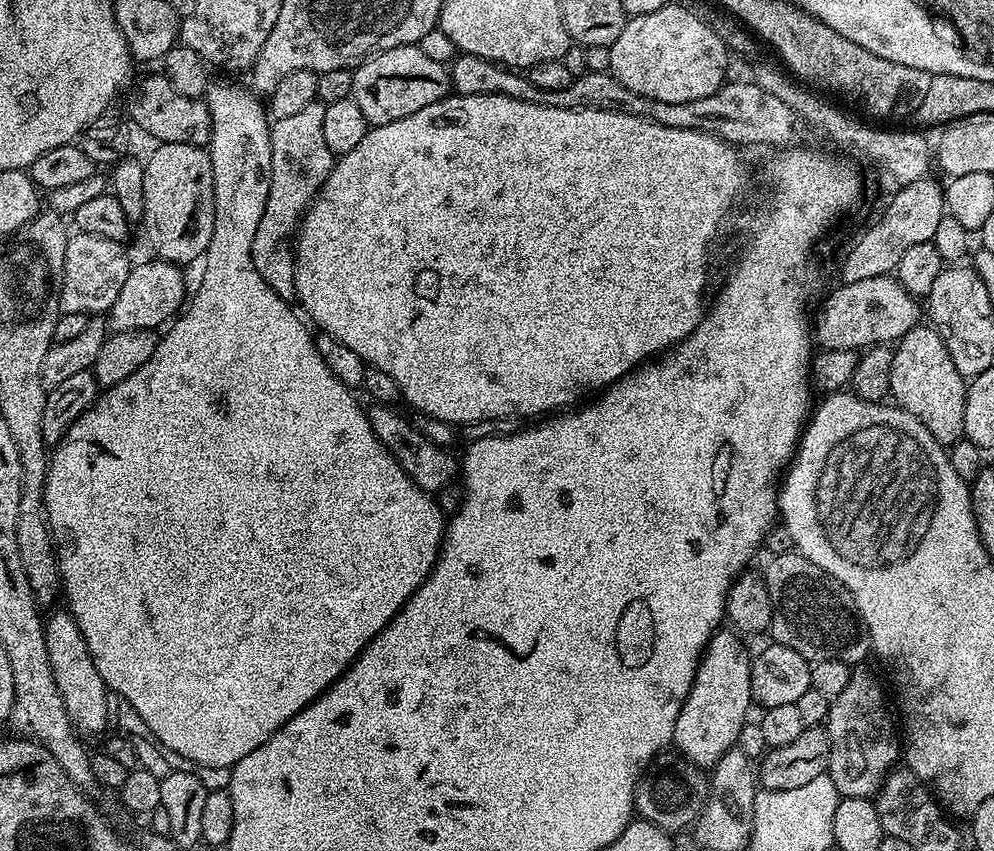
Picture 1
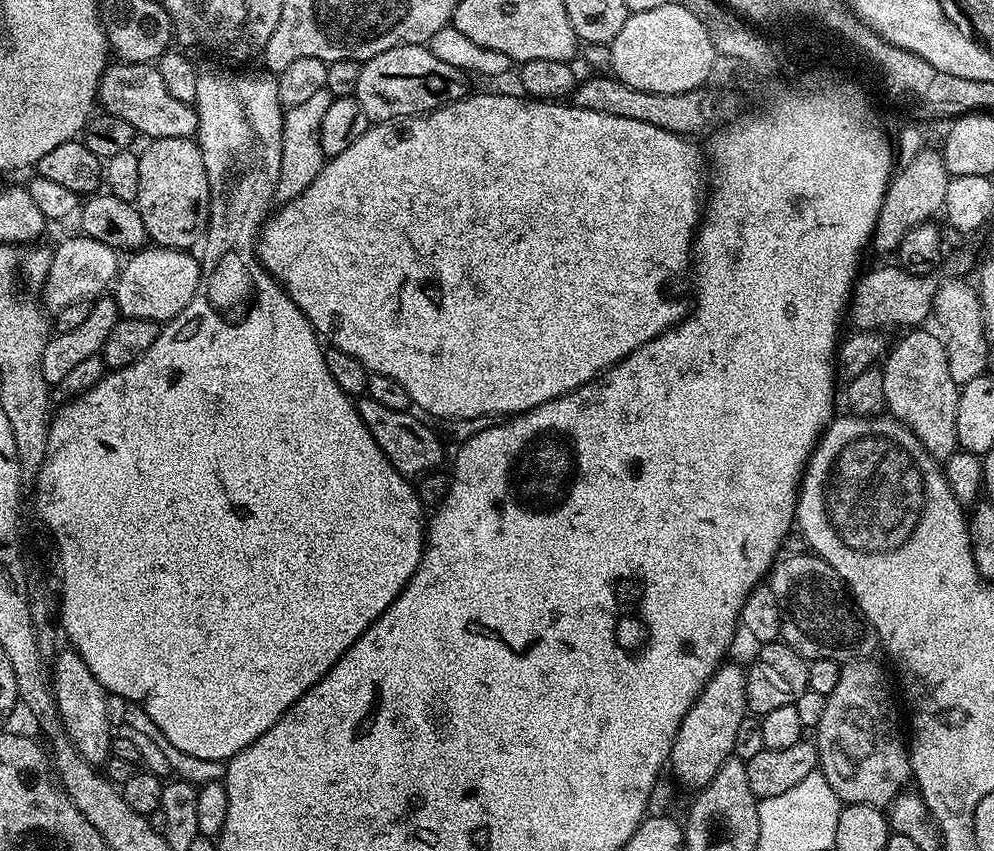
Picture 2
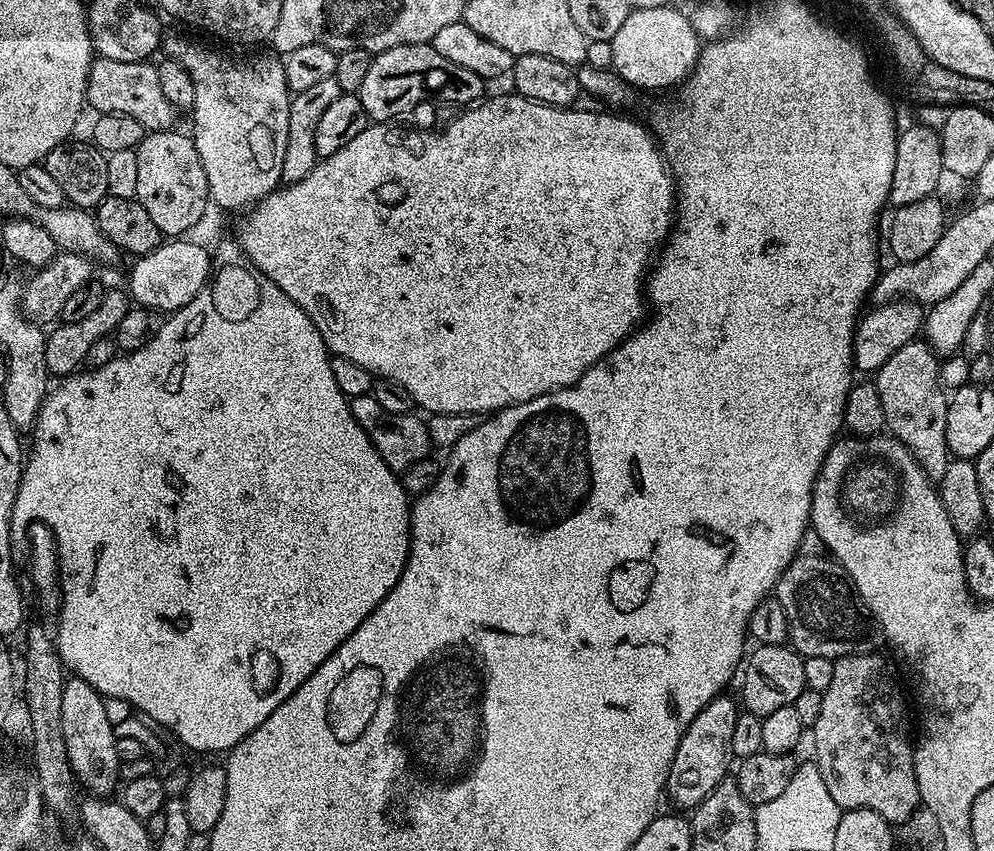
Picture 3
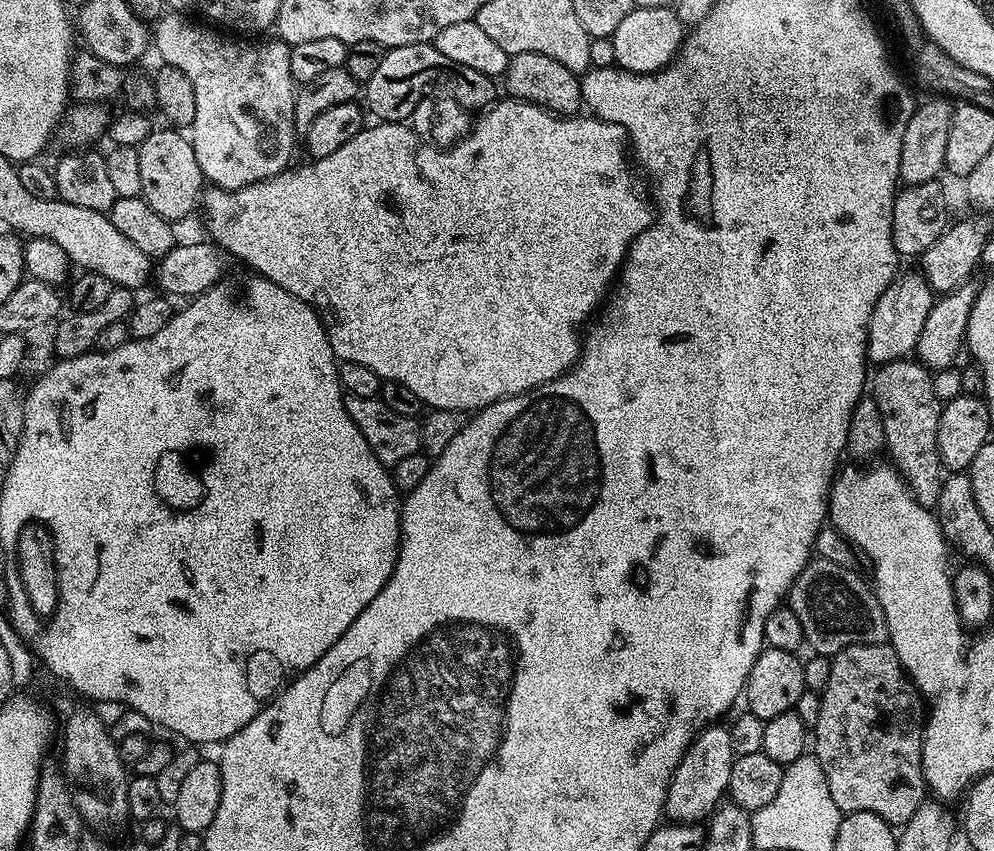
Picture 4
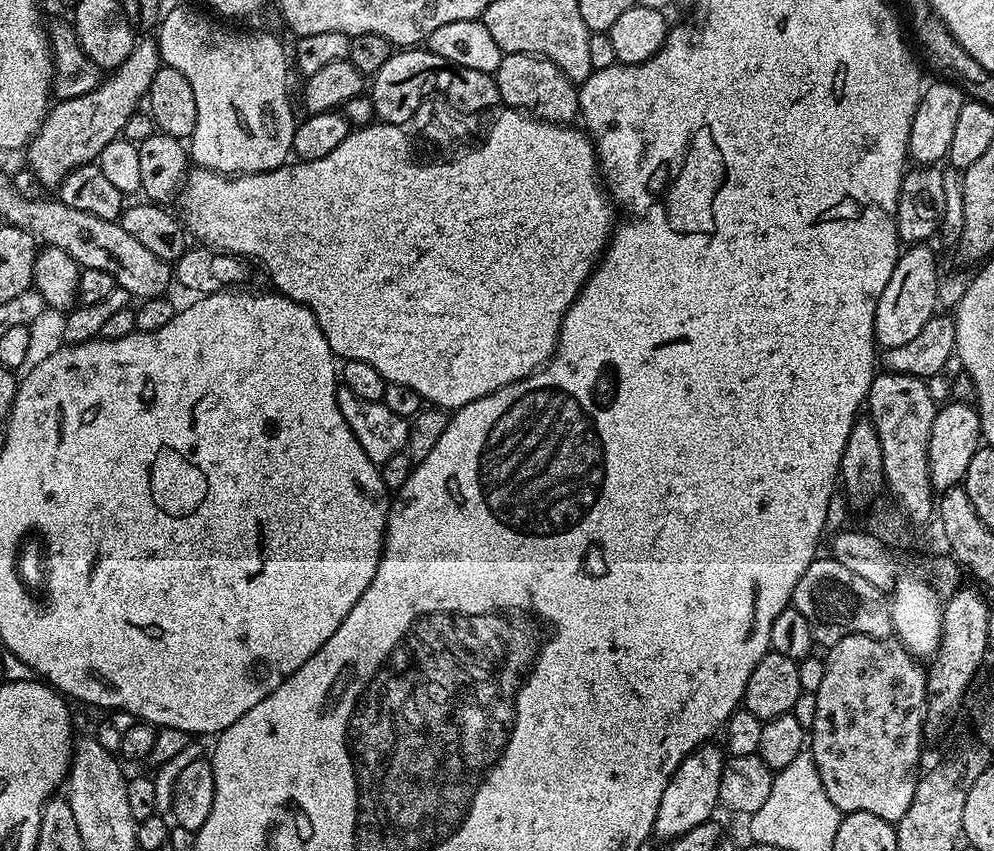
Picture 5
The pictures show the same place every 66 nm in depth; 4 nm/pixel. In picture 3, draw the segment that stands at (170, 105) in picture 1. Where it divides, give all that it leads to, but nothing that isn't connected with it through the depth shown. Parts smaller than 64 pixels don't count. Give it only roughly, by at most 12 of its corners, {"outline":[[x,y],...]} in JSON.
{"outline":[[96,56],[84,95],[96,114],[148,132],[176,123],[148,60]]}

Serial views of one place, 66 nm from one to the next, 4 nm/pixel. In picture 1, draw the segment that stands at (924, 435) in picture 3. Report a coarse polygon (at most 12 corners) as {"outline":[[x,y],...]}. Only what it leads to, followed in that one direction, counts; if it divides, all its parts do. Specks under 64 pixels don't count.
{"outline":[[943,338],[895,341],[891,399],[939,444],[963,437],[966,379]]}

